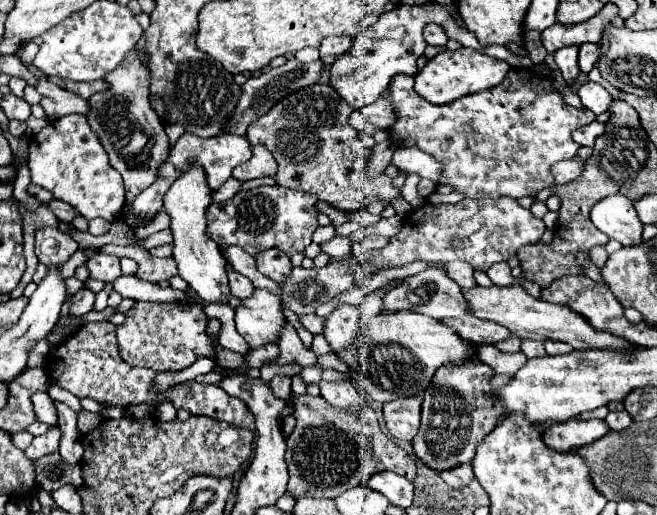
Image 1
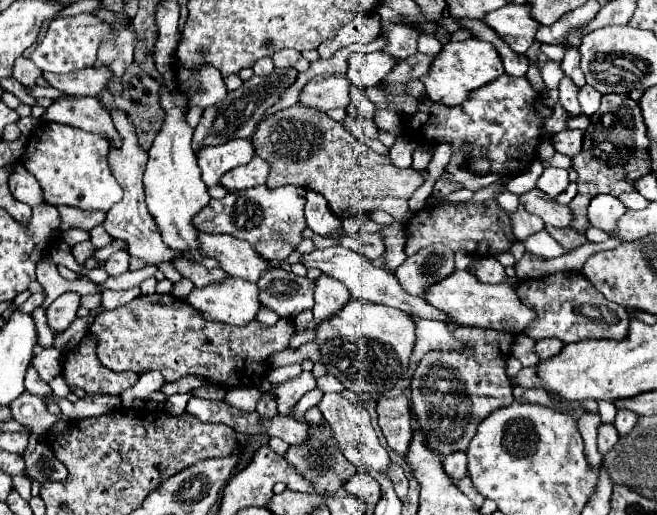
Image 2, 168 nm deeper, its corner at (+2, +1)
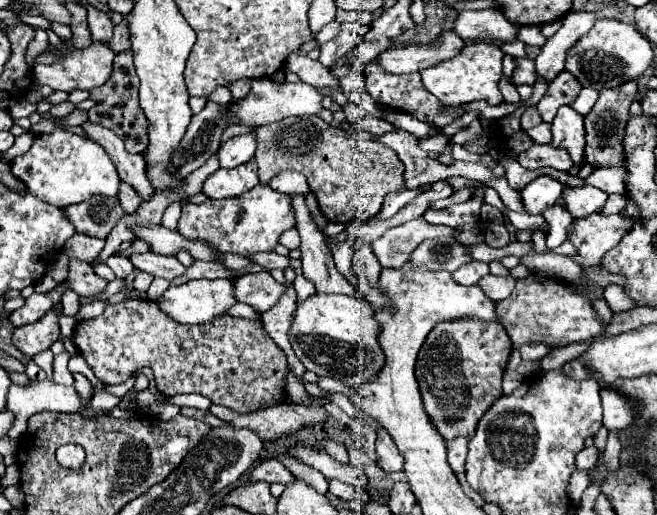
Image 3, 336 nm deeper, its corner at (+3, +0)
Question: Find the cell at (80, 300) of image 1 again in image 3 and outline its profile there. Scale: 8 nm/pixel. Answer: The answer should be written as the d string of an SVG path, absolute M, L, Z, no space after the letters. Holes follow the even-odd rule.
M52 307L36 323L28 323L24 327L18 327L12 337L14 345L28 357L34 357L36 353L48 349L60 337L58 317L60 317L60 311Z

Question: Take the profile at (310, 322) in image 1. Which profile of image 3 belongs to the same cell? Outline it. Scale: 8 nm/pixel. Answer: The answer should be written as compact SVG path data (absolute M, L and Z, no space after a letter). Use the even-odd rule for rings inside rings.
M126 299L116 305L108 305L100 317L78 323L74 331L74 345L102 383L118 385L124 383L140 367L150 367L156 375L156 383L162 393L198 393L208 397L212 403L220 403L236 413L250 413L268 405L276 405L284 397L286 353L266 333L260 319L250 321L222 315L210 323L183 325L168 317L156 301Z

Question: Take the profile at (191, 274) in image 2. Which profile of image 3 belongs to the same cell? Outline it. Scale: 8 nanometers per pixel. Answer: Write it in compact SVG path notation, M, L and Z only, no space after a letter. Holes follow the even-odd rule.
M156 253L132 255L130 261L140 271L152 273L154 277L164 277L168 281L172 281L174 277L184 275L184 271L186 271L186 267L176 257L166 257L166 255L156 255Z

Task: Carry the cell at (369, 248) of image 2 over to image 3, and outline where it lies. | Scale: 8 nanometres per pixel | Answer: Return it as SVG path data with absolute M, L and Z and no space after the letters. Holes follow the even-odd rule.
M364 243L360 249L356 249L354 259L352 259L352 269L362 281L366 281L370 287L374 287L376 279L380 277L382 267L372 251L372 243Z

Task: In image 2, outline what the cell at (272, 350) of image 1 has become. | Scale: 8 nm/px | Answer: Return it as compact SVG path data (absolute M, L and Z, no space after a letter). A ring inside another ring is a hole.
M351 298L333 318L315 326L315 340L303 344L299 350L277 352L269 358L269 370L293 362L321 362L331 376L335 376L351 392L381 392L391 390L395 380L403 376L409 366L409 356L415 346L415 324L409 314L373 302Z

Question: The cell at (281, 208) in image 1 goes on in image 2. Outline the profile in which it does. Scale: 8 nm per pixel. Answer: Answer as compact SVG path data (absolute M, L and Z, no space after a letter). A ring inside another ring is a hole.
M255 186L249 190L229 192L221 200L211 200L201 214L193 218L193 224L197 230L207 234L231 234L239 240L245 240L265 260L285 260L303 240L301 232L307 228L303 206L305 188L301 186L281 186L275 190L267 186Z

